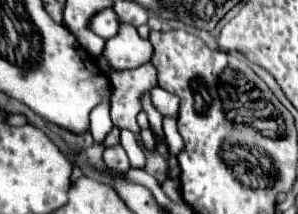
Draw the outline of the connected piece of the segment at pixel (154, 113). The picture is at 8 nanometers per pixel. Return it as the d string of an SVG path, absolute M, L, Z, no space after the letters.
M145 95L143 97L143 111L147 113L147 117L150 123L150 128L154 135L159 135L159 137L165 138L163 128L162 128L162 115L151 105L151 101L149 101L149 95Z

